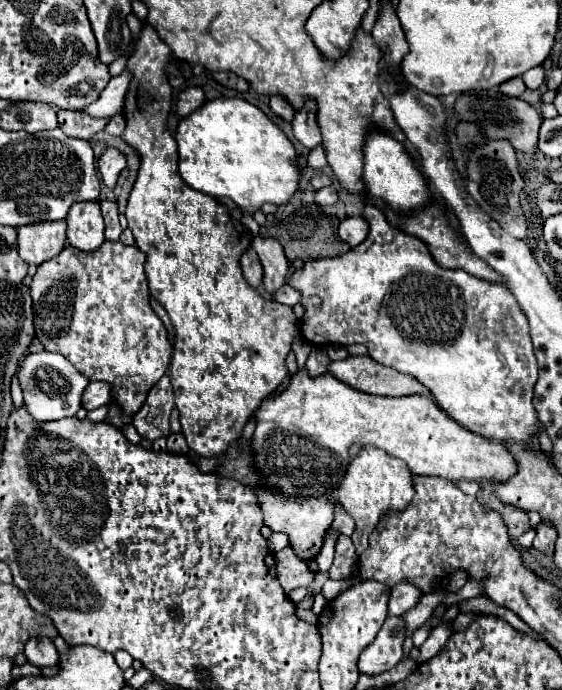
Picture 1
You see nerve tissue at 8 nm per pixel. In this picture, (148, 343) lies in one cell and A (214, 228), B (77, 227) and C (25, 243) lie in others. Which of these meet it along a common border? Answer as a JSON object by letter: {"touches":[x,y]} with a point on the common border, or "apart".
{"A":{"touches":[143,268]},"B":{"touches":[85,250]},"C":{"touches":[52,257]}}

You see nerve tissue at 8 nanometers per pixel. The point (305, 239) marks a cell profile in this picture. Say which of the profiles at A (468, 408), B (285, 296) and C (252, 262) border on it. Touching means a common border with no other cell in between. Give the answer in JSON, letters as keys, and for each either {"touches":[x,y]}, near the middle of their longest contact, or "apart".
{"A":{"touches":[327,257]},"B":"apart","C":"apart"}

